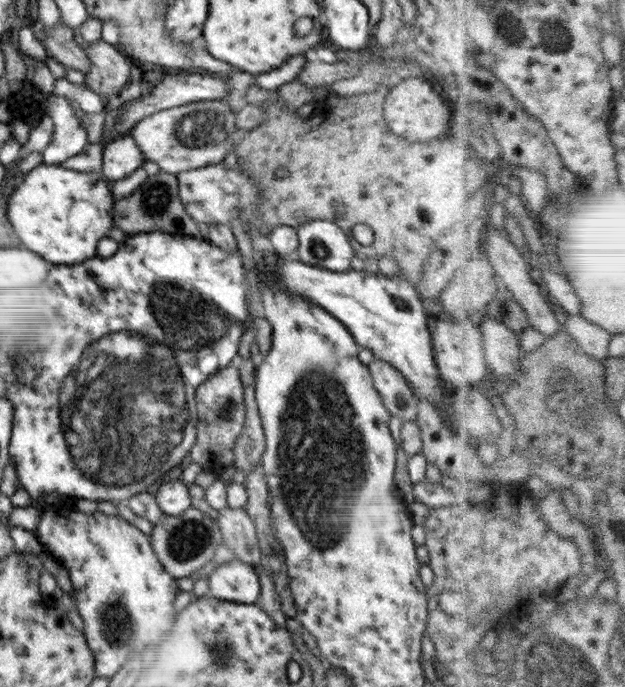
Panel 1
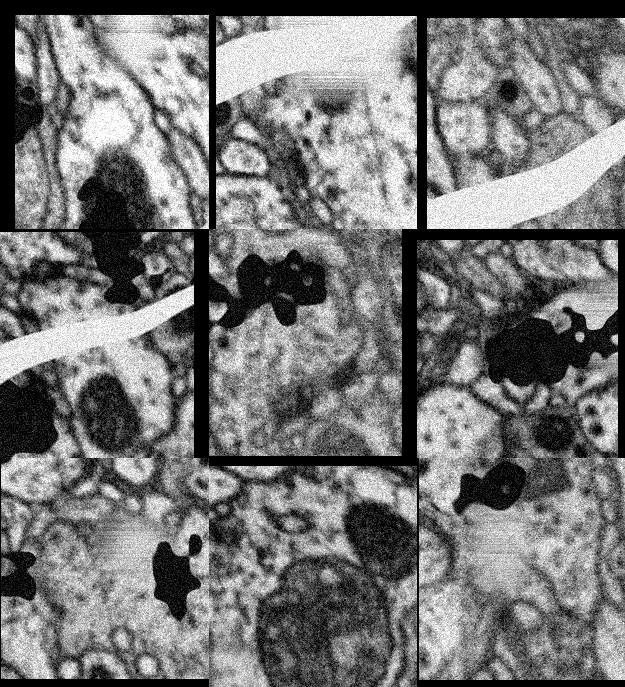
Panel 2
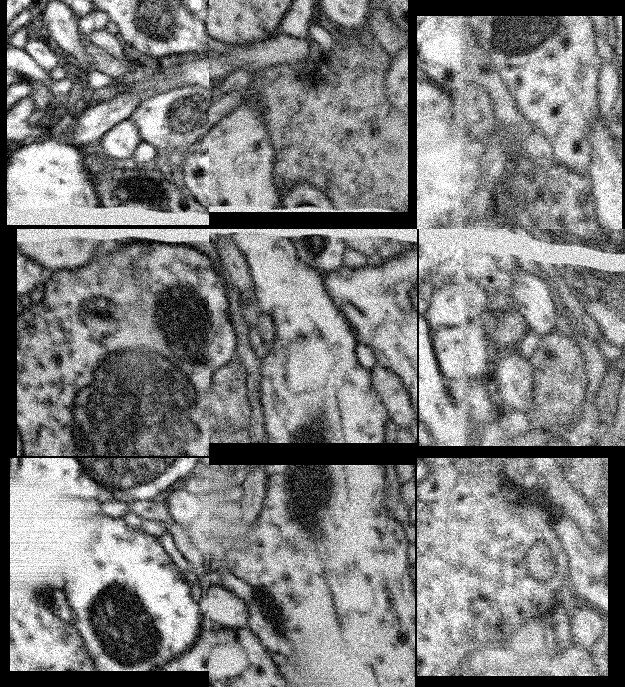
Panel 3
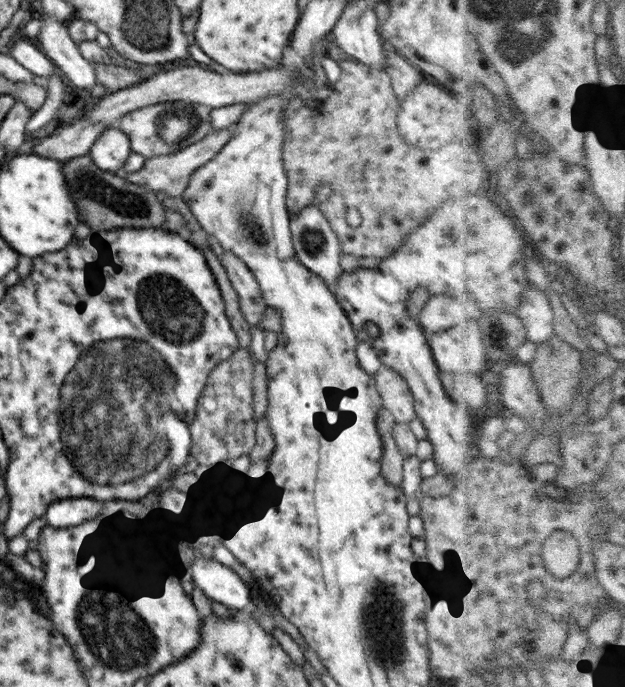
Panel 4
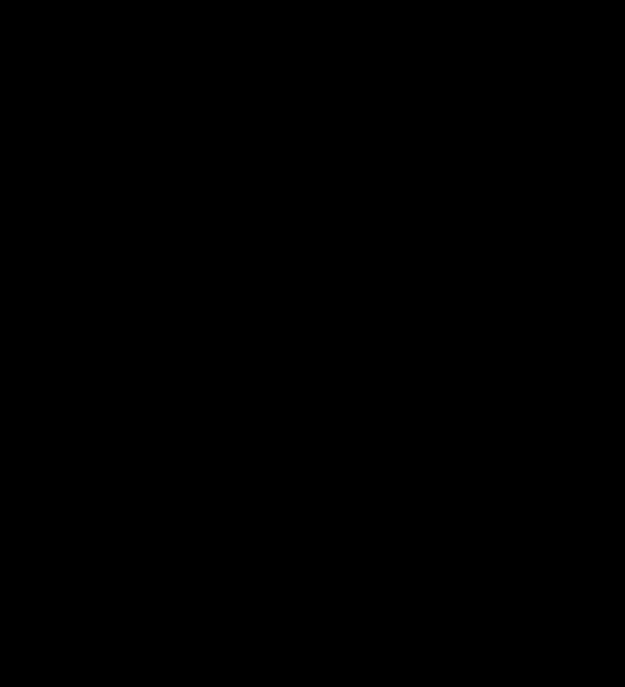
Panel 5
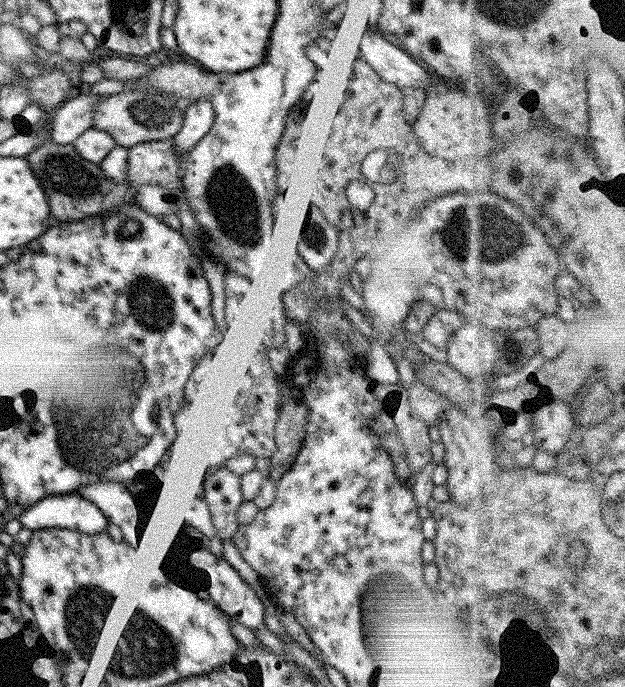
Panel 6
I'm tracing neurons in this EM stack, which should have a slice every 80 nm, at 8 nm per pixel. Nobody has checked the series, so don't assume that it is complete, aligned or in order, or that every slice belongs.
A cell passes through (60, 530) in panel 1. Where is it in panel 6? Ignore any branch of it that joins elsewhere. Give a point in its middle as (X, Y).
(102, 603)

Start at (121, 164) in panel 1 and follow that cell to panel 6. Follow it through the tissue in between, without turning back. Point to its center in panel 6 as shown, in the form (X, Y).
(94, 144)

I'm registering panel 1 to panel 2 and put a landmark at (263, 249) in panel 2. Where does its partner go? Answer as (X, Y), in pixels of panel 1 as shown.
(482, 470)

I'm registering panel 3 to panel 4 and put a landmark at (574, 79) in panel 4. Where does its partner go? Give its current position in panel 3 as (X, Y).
(572, 67)

